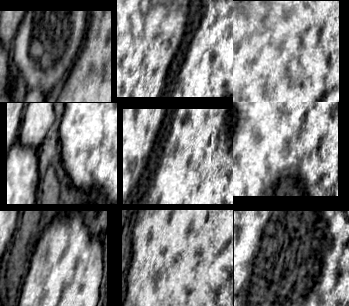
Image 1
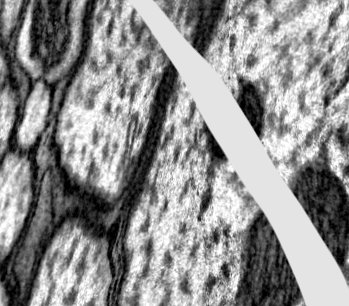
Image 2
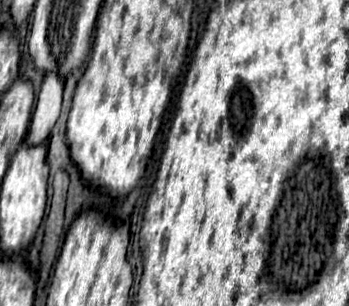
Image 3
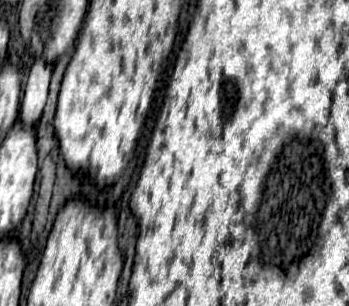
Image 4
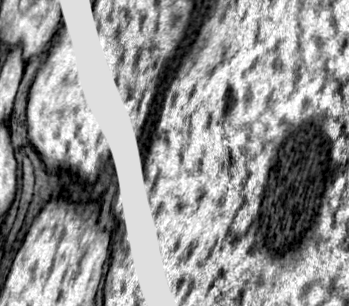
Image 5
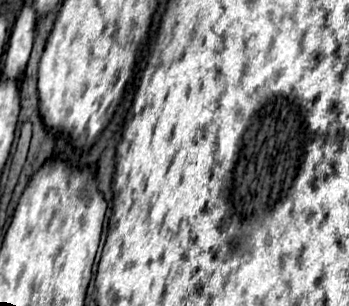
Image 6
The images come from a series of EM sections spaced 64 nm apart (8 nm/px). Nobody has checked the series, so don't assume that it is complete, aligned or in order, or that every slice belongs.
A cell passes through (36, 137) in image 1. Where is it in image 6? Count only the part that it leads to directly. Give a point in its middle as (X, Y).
(21, 42)

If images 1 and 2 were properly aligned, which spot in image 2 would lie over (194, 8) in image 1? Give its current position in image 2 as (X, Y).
(212, 13)

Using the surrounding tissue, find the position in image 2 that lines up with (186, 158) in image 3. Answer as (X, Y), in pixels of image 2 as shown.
(165, 160)

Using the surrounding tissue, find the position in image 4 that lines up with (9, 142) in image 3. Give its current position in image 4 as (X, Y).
(0, 136)

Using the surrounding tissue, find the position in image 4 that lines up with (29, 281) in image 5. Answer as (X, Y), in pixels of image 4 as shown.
(54, 275)

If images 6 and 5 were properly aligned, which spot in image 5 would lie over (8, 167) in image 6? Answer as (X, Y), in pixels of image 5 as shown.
(14, 196)

